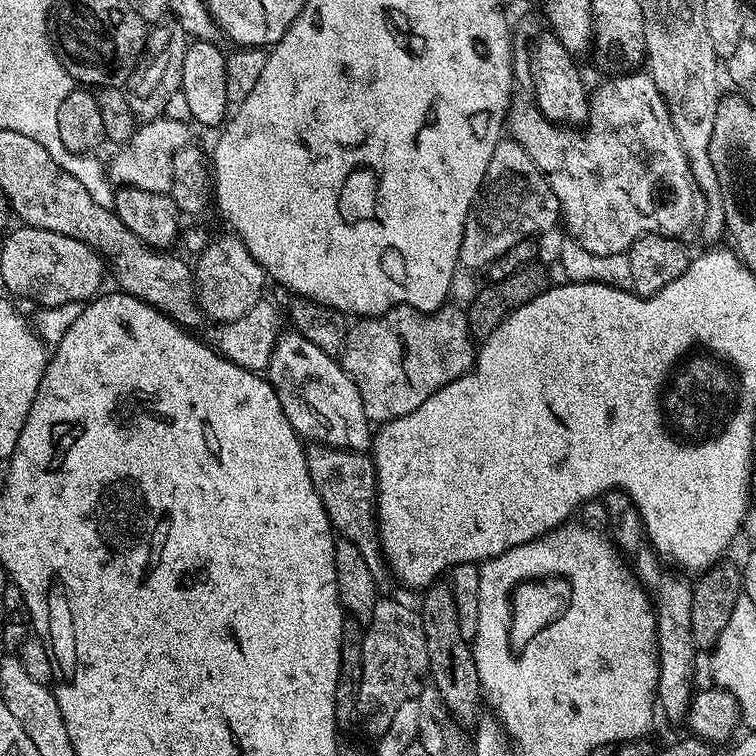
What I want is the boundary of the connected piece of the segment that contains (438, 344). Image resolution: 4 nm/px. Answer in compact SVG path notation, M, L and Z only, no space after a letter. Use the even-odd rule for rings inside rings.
M399 304L398 307L391 308L389 312L383 312L380 316L357 319L349 327L348 337L345 338L342 349L342 363L346 371L348 371L348 376L354 382L354 386L358 386L358 394L362 394L362 406L366 410L369 421L387 422L396 419L397 416L405 416L414 410L418 410L418 406L422 406L422 402L426 402L426 398L430 398L430 394L434 394L442 386L454 382L458 377L469 371L474 364L474 337L468 333L468 318L461 309L459 312L456 308L445 306L436 312L426 313L414 310L410 304Z

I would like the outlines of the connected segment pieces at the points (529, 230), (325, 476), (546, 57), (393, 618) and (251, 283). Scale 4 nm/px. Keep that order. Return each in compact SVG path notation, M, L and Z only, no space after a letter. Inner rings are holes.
M501 138L494 146L494 155L490 157L490 166L484 175L484 185L480 187L480 193L472 203L472 209L466 218L466 226L462 230L460 264L468 268L487 269L499 256L506 254L510 246L539 237L539 232L550 231L560 219L560 204L556 201L556 195L550 190L548 180L539 166L516 140Z
M323 446L309 447L307 454L310 482L314 490L318 490L318 498L322 498L322 506L333 529L343 539L358 546L358 551L362 553L362 558L366 558L366 566L370 566L370 574L374 574L377 585L384 586L390 580L390 569L383 552L380 551L376 514L376 466L372 463L371 455Z
M544 30L535 37L531 45L532 82L530 91L536 95L535 107L548 120L560 126L580 126L588 119L589 89L584 89L584 80L580 77L580 68L576 65L577 57L558 42L558 38L551 31Z
M377 599L374 614L364 628L362 678L356 692L355 715L364 723L365 730L373 734L384 732L398 706L419 697L427 676L426 636L419 611L396 600Z
M227 234L209 239L208 244L194 260L194 275L196 277L196 300L205 317L212 322L237 320L250 310L265 295L264 280L266 273L246 250L243 240L235 234Z

